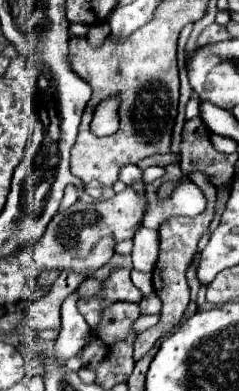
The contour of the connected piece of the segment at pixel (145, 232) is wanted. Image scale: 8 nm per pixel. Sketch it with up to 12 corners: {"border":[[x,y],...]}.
{"border":[[140,227],[132,241],[134,269],[152,273],[158,233]]}

